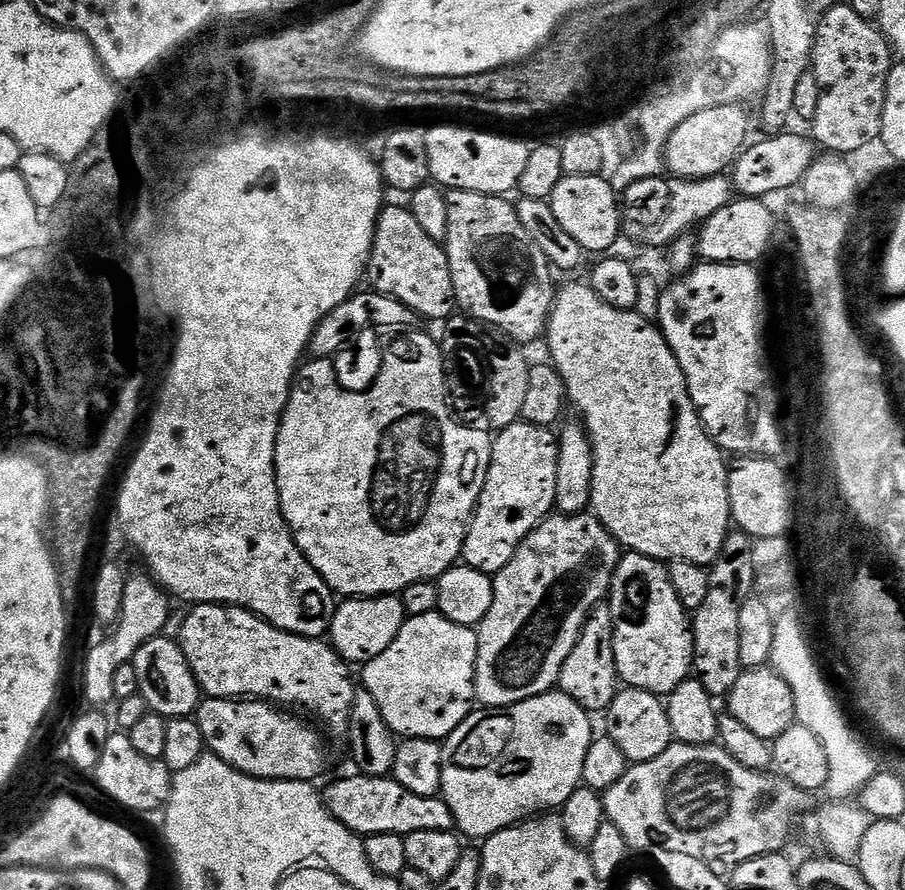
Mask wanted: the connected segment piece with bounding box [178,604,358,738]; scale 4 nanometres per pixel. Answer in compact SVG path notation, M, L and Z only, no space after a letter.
M228 604L195 605L185 615L178 643L186 654L186 662L190 662L190 670L194 670L194 678L199 682L200 691L205 697L217 700L259 698L276 706L305 708L309 717L317 716L320 719L319 727L329 737L347 737L350 710L354 706L358 684L357 681L352 681L353 669L340 659L331 643L275 628L253 612L247 612L244 608L232 608Z

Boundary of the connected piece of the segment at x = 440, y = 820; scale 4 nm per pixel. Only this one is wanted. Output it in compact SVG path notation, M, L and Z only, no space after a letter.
M351 775L334 781L328 789L323 789L322 795L328 813L357 836L398 834L406 837L418 830L453 831L450 806L446 806L440 796L410 794L406 786L386 776Z

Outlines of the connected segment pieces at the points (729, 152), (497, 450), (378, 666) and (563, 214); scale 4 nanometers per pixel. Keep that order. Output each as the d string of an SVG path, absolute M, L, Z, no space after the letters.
M719 104L688 117L670 134L663 152L663 167L681 180L705 180L707 176L721 175L746 144L748 116L742 109L740 104Z
M517 422L495 433L490 454L490 470L478 498L476 512L466 534L463 563L474 570L482 570L486 575L495 577L514 558L518 546L536 527L553 515L556 506L556 487L558 486L558 436L552 428L539 428L533 424Z
M439 612L407 617L398 638L378 658L363 665L362 686L374 694L386 726L397 737L443 742L474 710L476 700L476 628L458 626Z
M564 175L558 186L554 186L550 203L559 224L574 237L574 242L578 242L578 246L584 248L585 253L604 254L607 248L614 245L615 240L622 236L618 193L603 175Z

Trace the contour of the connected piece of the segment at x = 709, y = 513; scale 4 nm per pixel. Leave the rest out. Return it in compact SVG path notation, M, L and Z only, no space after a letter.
M587 283L584 284L568 284L565 288L561 287L556 293L556 300L552 304L552 312L548 316L548 326L546 329L546 341L548 340L548 352L550 357L550 363L552 367L558 370L558 374L562 378L564 383L564 390L566 393L566 400L569 405L576 404L576 408L581 412L582 423L584 425L584 431L588 434L588 440L592 444L592 458L594 460L594 474L592 475L592 502L590 505L591 511L594 513L597 520L602 522L602 526L607 532L616 539L617 544L621 549L629 552L637 552L638 554L646 554L650 558L659 560L661 562L671 562L673 560L685 560L686 562L694 562L695 564L703 564L705 566L711 566L712 563L720 557L720 551L726 538L728 537L730 529L733 527L732 523L732 511L730 510L730 494L728 493L728 473L730 471L729 465L724 465L726 460L725 453L720 451L720 447L717 446L711 438L708 437L708 432L704 428L703 422L700 420L700 415L696 412L694 402L690 398L690 390L686 386L686 378L684 377L684 371L682 366L678 366L678 358L674 358L674 354L670 350L670 346L666 342L664 335L660 333L659 327L651 319L648 320L644 316L639 316L639 311L633 310L627 312L626 310L618 310L614 306L610 306L606 302L602 302L602 298L598 298L598 294L594 294L594 290Z

